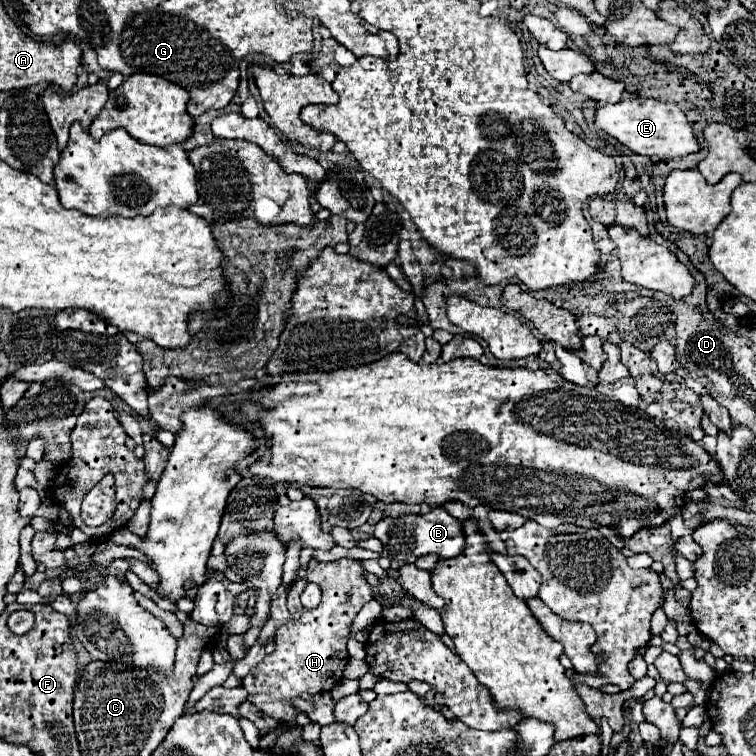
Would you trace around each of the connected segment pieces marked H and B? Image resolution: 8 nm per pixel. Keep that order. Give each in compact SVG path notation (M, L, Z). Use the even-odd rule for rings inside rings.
M341 558L337 562L319 562L319 560L311 560L309 562L309 570L307 570L307 580L295 580L289 588L289 596L287 596L287 610L291 612L291 620L289 626L279 626L277 634L275 634L275 650L271 654L267 654L245 678L243 678L243 688L247 688L249 692L249 702L261 710L263 714L275 718L277 722L293 722L297 708L293 706L293 698L301 696L301 694L317 694L317 692L329 692L335 684L341 682L343 678L343 670L347 666L349 654L345 648L345 642L349 638L351 626L355 616L359 614L359 610L363 608L363 604L367 604L369 600L373 600L371 594L371 586L365 582L363 578L363 566L357 560L351 558ZM307 580L315 582L321 586L323 590L323 600L317 608L307 610L301 606L301 592L307 584Z
M431 508L427 514L405 514L405 516L385 516L375 526L375 538L383 544L383 556L401 562L413 562L413 556L437 554L439 558L453 558L461 554L465 538L461 532L461 522L453 518L445 508Z

